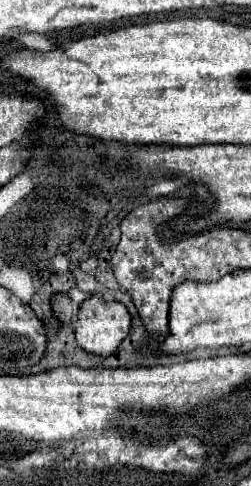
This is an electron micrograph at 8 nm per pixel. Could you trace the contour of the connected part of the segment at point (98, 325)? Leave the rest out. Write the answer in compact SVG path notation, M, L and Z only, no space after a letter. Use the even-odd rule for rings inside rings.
M96 295L88 297L78 311L74 325L76 343L94 355L110 355L120 341L128 337L130 313L118 301L104 301Z

